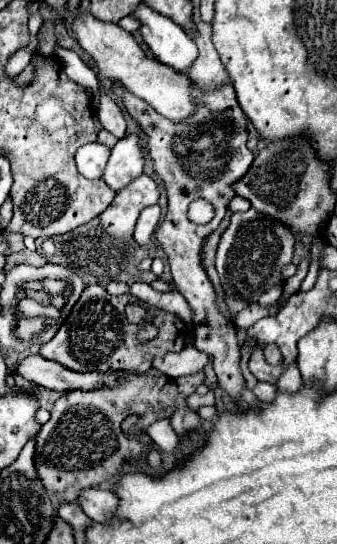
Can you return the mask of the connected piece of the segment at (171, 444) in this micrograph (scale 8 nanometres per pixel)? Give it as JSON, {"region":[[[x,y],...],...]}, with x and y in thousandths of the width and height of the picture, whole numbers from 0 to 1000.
{"region":[[[481,770],[481,774],[463,774],[457,781],[445,781],[439,789],[451,811],[493,833],[510,833],[528,825],[528,803],[522,803],[522,792],[510,789],[504,774],[499,770]]]}

